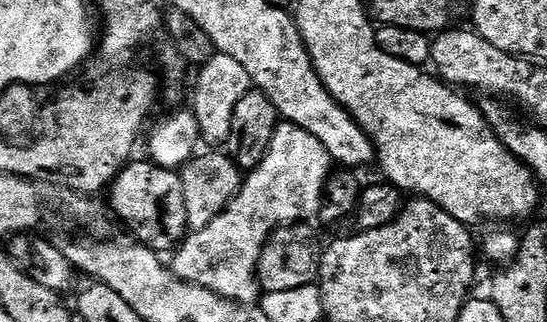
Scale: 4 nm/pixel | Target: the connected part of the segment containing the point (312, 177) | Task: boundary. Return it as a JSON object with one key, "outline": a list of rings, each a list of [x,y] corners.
{"outline":[[[280,122],[265,157],[252,171],[246,172],[238,193],[227,207],[205,229],[191,231],[174,248],[169,259],[171,273],[229,301],[254,304],[261,295],[257,274],[261,249],[277,228],[318,216],[323,205],[323,189],[332,171],[331,154],[313,133],[305,133],[305,129],[289,122]]]}

